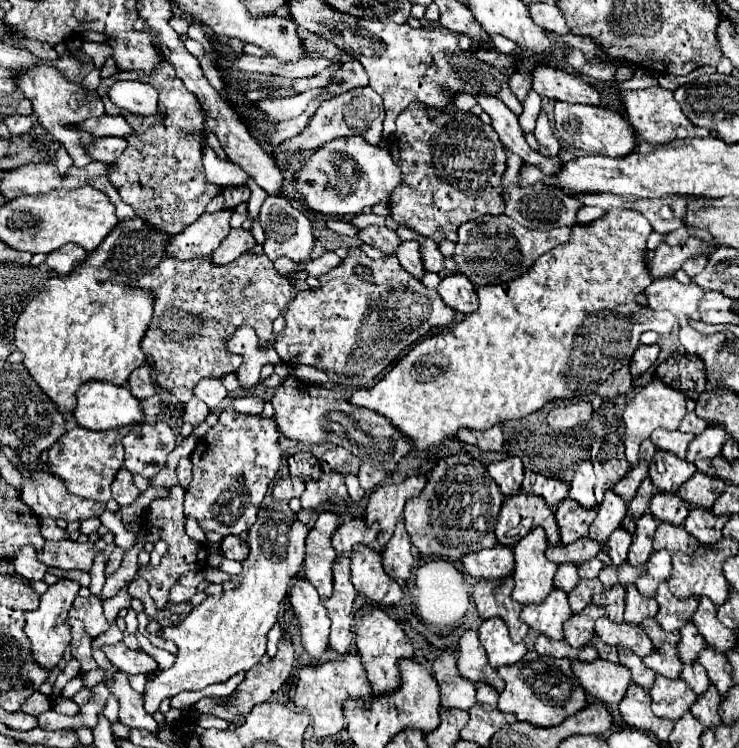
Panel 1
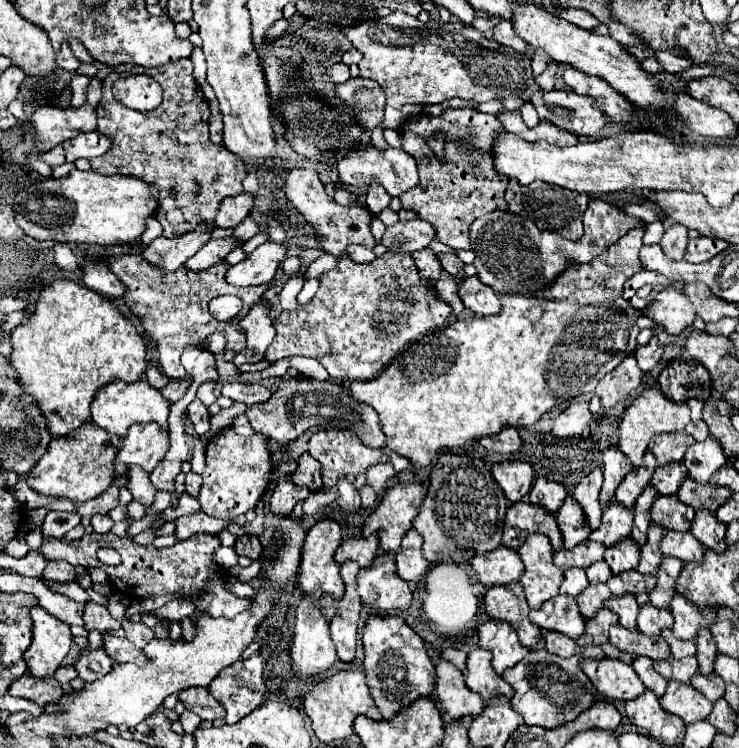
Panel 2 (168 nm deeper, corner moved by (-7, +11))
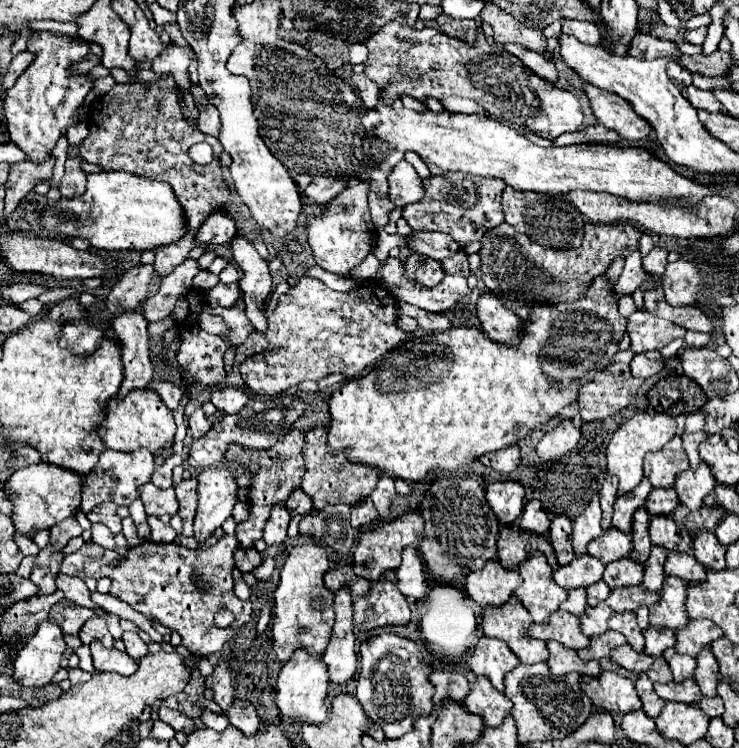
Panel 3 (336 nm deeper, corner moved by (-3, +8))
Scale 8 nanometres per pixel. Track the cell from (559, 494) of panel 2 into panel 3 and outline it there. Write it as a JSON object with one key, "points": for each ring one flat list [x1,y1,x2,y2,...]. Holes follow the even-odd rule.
{"points":[[528,500,520,518,520,528,536,534,548,534,552,524,552,512,544,510,538,500]]}

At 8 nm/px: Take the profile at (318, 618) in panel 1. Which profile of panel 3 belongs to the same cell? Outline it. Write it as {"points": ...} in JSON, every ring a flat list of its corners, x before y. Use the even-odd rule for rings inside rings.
{"points":[[298,648,296,654,282,666,278,674,278,686,276,686,276,704,282,712,282,716,288,716,296,722,308,722,308,724,324,724,328,720,328,708,324,704,326,690,328,690,328,666,324,664,322,656,308,654,308,650]]}

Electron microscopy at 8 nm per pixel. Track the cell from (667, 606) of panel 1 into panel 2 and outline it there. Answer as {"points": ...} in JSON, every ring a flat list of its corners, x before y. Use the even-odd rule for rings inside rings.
{"points":[[676,595,676,601,672,601,672,615,676,619,672,631,682,641,694,641,702,627,710,627,716,621,716,611,700,611,690,601,684,601,680,595]]}

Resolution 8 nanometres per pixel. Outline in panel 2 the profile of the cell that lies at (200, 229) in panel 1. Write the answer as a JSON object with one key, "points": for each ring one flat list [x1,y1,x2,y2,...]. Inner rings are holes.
{"points":[[196,229,196,233,188,233,188,237,180,237,180,241,168,241,166,237,158,237,142,251,144,261,162,269,176,271,188,257,192,257,206,241,210,239,208,229]]}

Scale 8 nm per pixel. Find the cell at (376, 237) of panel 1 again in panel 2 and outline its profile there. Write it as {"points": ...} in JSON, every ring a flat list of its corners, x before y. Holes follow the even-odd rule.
{"points":[[414,219,414,221,398,221,394,227,388,227,382,237,382,245,388,251,414,253,428,247,432,239,436,239,436,229,428,221]]}

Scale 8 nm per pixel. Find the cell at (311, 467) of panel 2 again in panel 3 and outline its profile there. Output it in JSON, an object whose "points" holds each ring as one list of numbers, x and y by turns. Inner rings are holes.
{"points":[[298,488,296,492,292,492,292,496,286,500,286,508,290,510,292,516,300,514,300,516,306,516,312,512,312,498,302,490]]}

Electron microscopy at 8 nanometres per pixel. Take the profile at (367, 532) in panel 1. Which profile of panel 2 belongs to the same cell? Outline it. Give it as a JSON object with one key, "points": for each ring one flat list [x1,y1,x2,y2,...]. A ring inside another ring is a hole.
{"points":[[358,535,358,537,350,537,350,539,342,541,342,545,336,549,334,561,338,565,342,565,346,561,356,561,360,567,368,567,376,555,378,555,376,537]]}

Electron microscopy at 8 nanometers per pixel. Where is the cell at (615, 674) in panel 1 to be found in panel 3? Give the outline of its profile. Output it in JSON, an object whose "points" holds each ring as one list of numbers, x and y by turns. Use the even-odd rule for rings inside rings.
{"points":[[602,672,598,678,582,676,580,688,586,692,594,706,612,714,626,714,632,708,642,708,634,682,620,676,618,672]]}

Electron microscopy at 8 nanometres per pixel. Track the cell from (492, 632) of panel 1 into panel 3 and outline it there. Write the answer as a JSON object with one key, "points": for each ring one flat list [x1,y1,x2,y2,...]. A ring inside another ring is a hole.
{"points":[[482,636,478,640,478,644,468,654,466,662,474,674,488,676,492,686,500,692,504,690,504,674,508,674,520,664,518,656,502,640,488,636]]}

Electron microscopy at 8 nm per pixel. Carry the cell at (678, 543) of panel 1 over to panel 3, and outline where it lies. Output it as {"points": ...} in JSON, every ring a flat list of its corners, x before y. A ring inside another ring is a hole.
{"points":[[668,552,664,572,686,582,704,582,706,576,706,568,692,554,686,552]]}

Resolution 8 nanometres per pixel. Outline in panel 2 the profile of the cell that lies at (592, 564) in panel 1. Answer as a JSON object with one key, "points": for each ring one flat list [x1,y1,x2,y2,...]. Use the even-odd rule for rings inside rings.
{"points":[[596,561,596,565,592,565,592,569,586,569,586,575,588,575,590,585,606,583,606,581,612,577,612,573,610,573,606,561]]}

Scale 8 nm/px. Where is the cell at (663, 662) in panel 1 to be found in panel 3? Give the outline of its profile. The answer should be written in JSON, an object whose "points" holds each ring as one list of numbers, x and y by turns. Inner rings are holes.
{"points":[[688,678,682,682,672,680,668,684,654,684,654,692,662,700,676,700,676,702,686,702,686,704,694,704,702,698,702,692,694,678]]}

